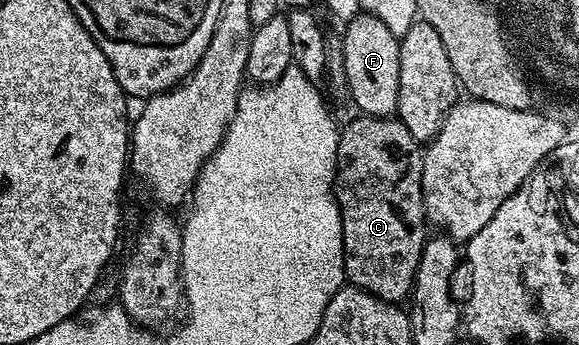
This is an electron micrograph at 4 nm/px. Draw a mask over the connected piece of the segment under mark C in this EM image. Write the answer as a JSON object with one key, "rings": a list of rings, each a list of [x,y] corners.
{"rings":[[[359,114],[358,119],[351,121],[347,127],[341,128],[338,136],[338,167],[334,171],[334,199],[338,202],[338,212],[342,218],[342,248],[344,249],[344,269],[346,278],[353,286],[362,291],[372,293],[385,303],[401,304],[411,294],[414,285],[414,274],[422,256],[422,246],[428,238],[428,227],[424,222],[426,206],[422,203],[422,161],[419,144],[408,133],[408,129],[397,117],[383,117],[381,115]]]}

